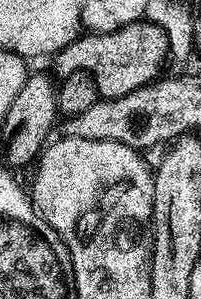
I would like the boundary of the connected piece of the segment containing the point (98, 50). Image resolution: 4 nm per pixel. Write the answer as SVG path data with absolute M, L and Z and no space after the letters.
M141 21L122 25L122 29L114 29L110 33L84 33L75 39L66 49L57 51L54 56L57 76L86 71L94 77L101 99L126 97L126 93L134 93L134 89L154 83L161 78L164 62L169 62L170 50L168 37L158 25Z

